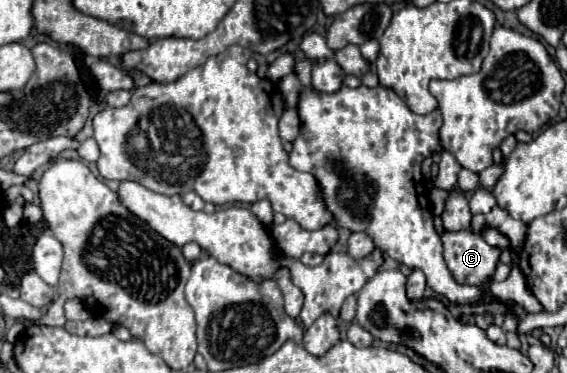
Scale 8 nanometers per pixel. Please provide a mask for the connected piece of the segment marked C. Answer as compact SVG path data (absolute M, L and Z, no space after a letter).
M470 229L442 231L440 239L446 265L458 283L482 287L492 279L502 253L498 247L488 245L482 235Z

